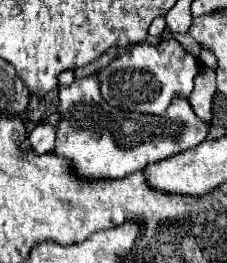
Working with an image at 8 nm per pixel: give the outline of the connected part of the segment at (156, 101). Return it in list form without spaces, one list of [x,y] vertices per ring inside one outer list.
[[[166,38],[156,46],[146,42],[132,46],[128,52],[112,60],[106,68],[98,70],[96,76],[100,80],[100,94],[110,106],[132,112],[164,114],[176,94],[184,98],[190,96],[198,70],[198,60],[190,56],[178,40]]]

